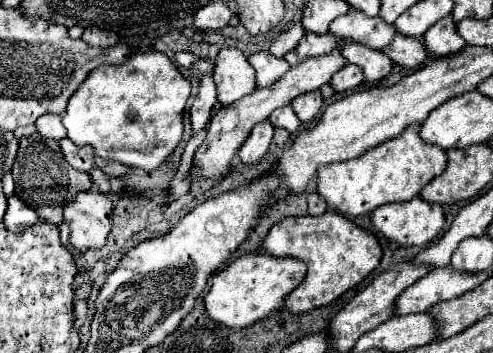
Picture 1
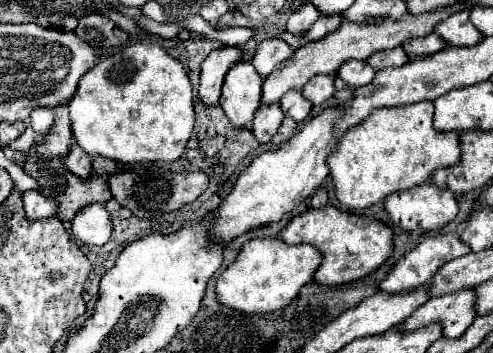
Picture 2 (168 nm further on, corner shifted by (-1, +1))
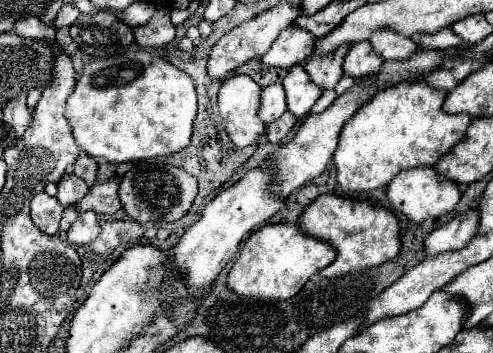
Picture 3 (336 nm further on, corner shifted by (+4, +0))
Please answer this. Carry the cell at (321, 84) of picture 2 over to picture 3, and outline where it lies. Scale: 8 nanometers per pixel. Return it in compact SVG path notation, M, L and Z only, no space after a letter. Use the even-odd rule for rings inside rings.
M348 45L340 47L328 57L308 59L304 63L304 69L310 75L312 83L316 83L320 89L334 89L336 83L342 79L342 61L346 51L348 51Z

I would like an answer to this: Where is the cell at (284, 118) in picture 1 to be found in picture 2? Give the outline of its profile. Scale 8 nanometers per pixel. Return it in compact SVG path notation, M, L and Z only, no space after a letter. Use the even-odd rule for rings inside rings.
M289 90L289 92L281 98L281 108L283 108L283 112L285 112L287 116L291 116L295 122L303 122L303 120L309 116L313 104L301 94L301 90Z

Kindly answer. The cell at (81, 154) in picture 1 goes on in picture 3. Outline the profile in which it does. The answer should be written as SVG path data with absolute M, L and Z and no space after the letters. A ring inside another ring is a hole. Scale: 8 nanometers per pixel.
M66 175L64 179L58 181L58 195L56 195L56 199L64 207L70 207L76 201L80 201L86 193L88 193L88 185L84 183L84 179L76 179L76 175Z

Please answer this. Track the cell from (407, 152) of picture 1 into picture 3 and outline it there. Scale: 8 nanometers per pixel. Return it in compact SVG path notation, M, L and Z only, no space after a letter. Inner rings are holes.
M400 83L394 85L370 99L370 103L362 105L352 119L344 125L340 131L340 141L334 151L334 163L338 169L338 185L344 191L360 193L360 191L372 191L378 187L388 185L400 171L414 169L414 167L434 167L442 155L446 155L460 139L464 139L466 129L470 125L468 115L448 115L442 111L446 95L444 91L436 91L432 87L426 87L422 83Z

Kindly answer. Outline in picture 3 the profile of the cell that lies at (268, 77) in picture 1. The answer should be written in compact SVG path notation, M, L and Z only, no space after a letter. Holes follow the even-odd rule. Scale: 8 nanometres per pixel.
M288 27L272 43L268 53L262 57L262 63L266 67L290 69L292 65L298 65L308 57L314 41L316 41L316 37L312 33L308 33L306 29Z

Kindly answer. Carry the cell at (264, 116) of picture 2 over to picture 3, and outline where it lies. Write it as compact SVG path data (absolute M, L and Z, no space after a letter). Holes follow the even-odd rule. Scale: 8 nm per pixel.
M274 83L262 89L262 99L260 99L260 109L258 109L260 119L268 125L274 119L278 119L284 111L286 111L286 97L284 97L282 85Z

